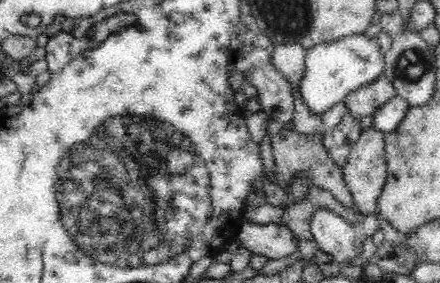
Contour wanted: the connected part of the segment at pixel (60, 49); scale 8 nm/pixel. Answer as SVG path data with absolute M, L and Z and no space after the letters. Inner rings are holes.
M60 30L49 38L45 46L45 61L50 73L62 70L78 53L83 51L81 37L74 36L68 30Z

